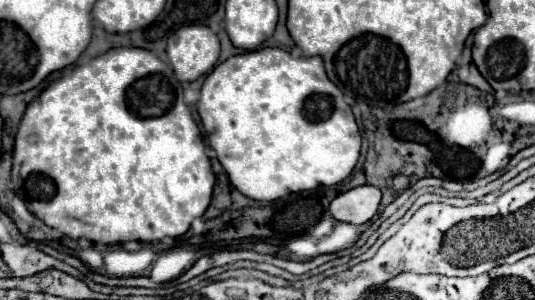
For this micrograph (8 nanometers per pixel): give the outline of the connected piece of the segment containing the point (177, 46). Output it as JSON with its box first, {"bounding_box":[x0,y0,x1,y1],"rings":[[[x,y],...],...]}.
{"bounding_box":[167,26,219,82],"rings":[[[183,26],[169,38],[167,56],[177,80],[193,82],[215,68],[219,60],[219,38],[207,26]]]}

